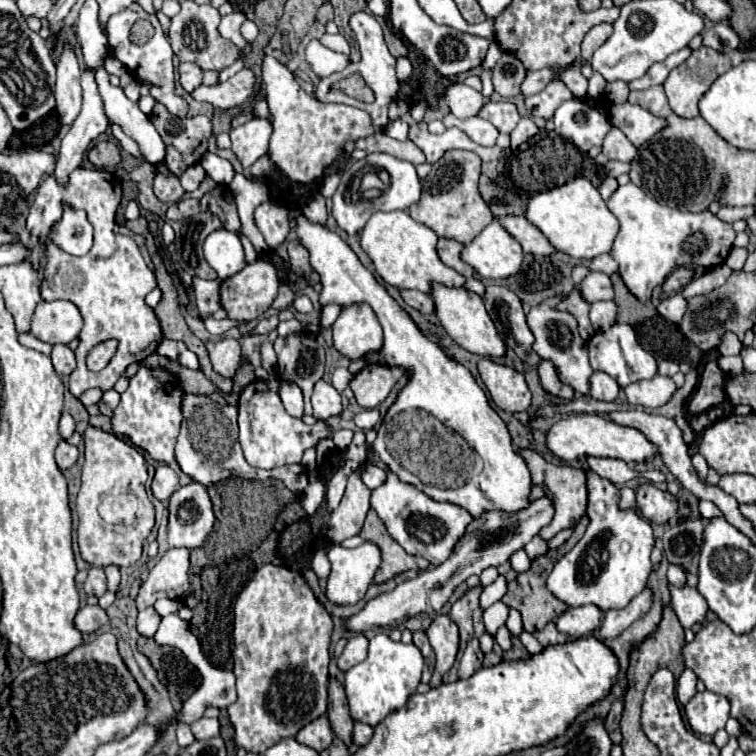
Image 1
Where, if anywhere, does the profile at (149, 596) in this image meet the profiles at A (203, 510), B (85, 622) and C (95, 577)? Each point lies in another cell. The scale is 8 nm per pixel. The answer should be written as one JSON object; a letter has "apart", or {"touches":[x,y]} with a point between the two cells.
{"A":{"touches":[180,547]},"B":"apart","C":"apart"}

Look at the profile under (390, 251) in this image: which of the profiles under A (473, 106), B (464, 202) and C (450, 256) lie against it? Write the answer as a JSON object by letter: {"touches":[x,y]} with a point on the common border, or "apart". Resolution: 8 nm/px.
{"A":"apart","B":{"touches":[422,223]},"C":{"touches":[444,262]}}

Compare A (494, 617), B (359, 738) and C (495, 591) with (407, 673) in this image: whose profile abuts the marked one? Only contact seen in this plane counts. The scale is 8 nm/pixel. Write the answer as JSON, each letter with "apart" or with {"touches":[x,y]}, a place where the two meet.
{"A":"apart","B":{"touches":[366,723]},"C":"apart"}

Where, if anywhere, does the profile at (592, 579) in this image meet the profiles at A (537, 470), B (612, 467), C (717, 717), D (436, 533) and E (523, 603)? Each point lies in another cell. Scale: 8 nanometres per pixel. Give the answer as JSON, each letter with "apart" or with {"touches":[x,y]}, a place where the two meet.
{"A":{"touches":[587,492]},"B":{"touches":[603,477]},"C":"apart","D":"apart","E":{"touches":[558,559]}}

